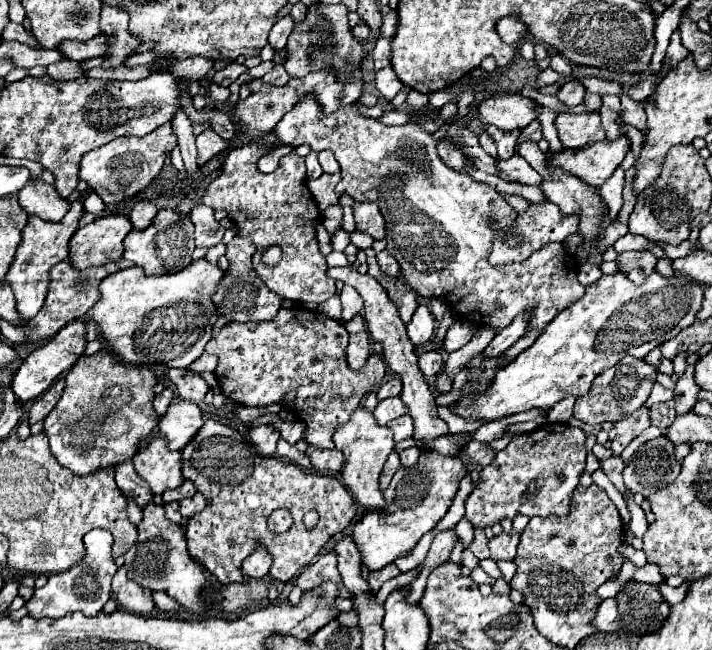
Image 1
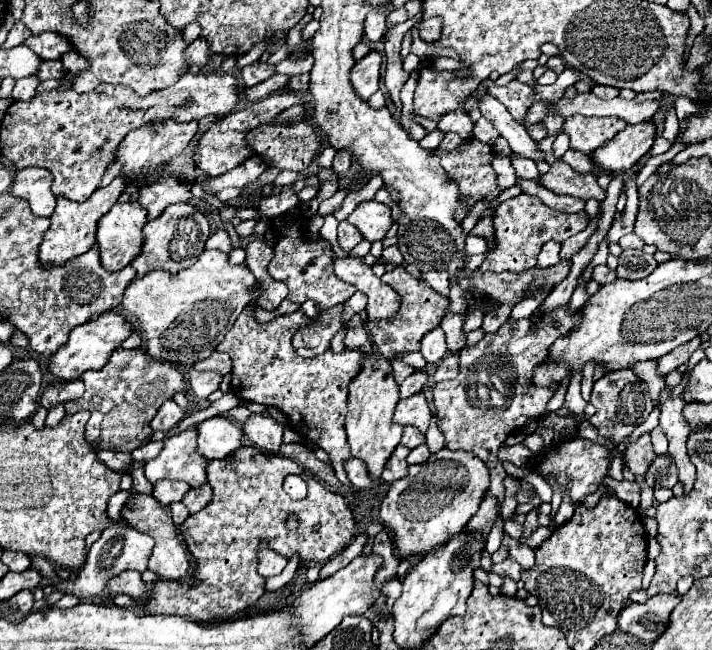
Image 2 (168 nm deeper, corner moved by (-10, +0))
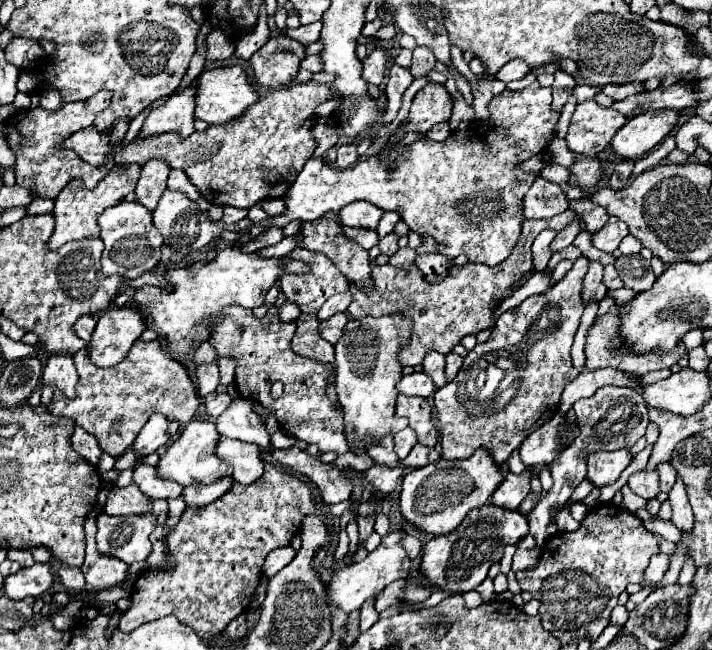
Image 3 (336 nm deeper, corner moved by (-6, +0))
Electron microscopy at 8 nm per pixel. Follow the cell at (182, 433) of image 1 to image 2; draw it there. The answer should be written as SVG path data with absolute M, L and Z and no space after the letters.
M212 417L198 425L198 453L206 459L226 459L244 445L240 425L224 417Z

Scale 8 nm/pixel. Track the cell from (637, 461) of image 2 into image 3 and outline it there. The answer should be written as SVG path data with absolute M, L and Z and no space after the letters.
M642 469L642 471L634 473L634 475L630 475L630 479L628 479L628 487L630 487L634 493L638 493L640 497L644 497L644 499L652 499L652 497L656 497L658 491L660 491L658 471L656 471L656 469L652 469L652 471Z

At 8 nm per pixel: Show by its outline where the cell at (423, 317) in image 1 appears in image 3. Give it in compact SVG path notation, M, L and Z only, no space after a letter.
M430 349L426 353L422 365L424 365L424 371L432 377L432 381L434 381L436 387L444 387L446 385L446 377L444 377L444 365L446 365L446 361L444 361L442 353Z

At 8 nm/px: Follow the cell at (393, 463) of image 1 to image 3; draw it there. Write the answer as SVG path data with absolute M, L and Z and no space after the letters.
M392 437L382 439L382 443L374 443L374 447L370 447L368 455L378 463L378 465L386 465L386 467L396 467L400 461L394 453L394 441Z

